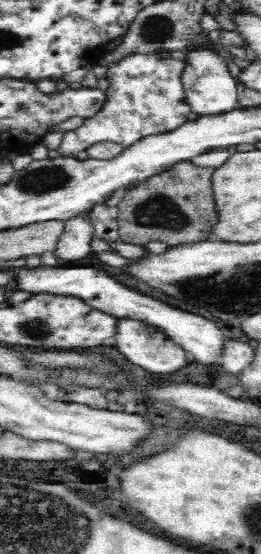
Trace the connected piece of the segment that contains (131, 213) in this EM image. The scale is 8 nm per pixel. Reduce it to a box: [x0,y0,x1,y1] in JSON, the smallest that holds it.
[118,160,220,248]

